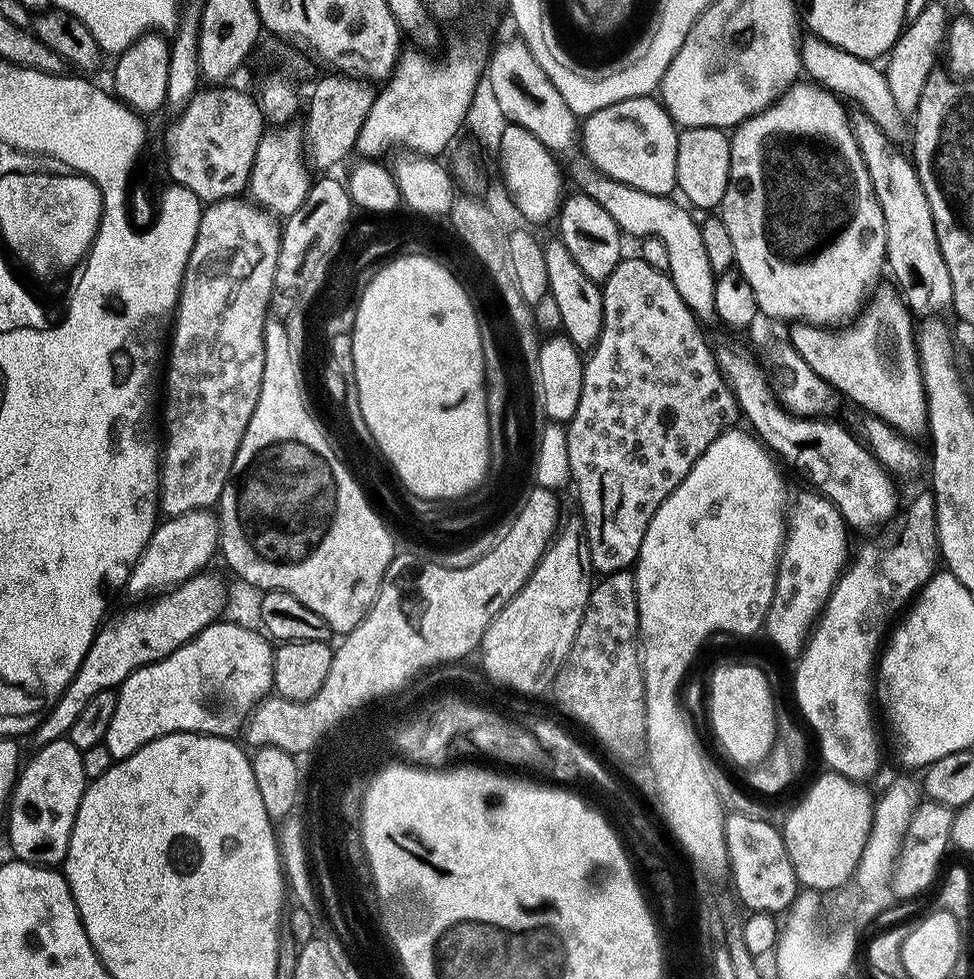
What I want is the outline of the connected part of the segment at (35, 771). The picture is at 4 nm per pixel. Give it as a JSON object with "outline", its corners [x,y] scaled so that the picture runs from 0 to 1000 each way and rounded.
{"outline":[[[70,754],[56,756],[50,760],[42,760],[36,765],[33,773],[28,773],[16,794],[16,804],[12,807],[12,815],[8,822],[6,841],[8,841],[8,862],[12,865],[12,874],[26,883],[40,883],[43,887],[65,884],[70,871],[72,852],[76,848],[76,836],[80,831],[80,823],[86,814],[88,798],[84,787],[84,767],[79,765]]]}

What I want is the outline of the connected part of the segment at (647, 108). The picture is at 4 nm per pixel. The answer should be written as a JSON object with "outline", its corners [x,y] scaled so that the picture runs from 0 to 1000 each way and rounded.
{"outline":[[[656,98],[655,100],[647,100],[643,104],[630,104],[630,108],[622,108],[618,112],[614,112],[610,116],[606,116],[598,127],[598,153],[604,158],[603,166],[611,172],[617,180],[625,180],[640,188],[651,190],[655,194],[663,194],[663,198],[676,198],[677,200],[687,199],[695,191],[693,165],[696,160],[696,129],[690,124],[690,118],[682,111],[681,105],[677,101],[669,98]]]}

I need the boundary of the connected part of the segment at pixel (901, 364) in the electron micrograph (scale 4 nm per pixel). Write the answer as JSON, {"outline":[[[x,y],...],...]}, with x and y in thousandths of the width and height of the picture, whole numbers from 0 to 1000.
{"outline":[[[874,328],[870,337],[843,337],[838,333],[817,333],[813,339],[812,354],[818,356],[829,372],[850,389],[863,406],[876,409],[892,417],[896,426],[909,429],[916,437],[933,447],[945,447],[954,440],[952,402],[949,400],[948,382],[945,377],[944,358],[934,360],[883,360],[883,335],[885,329]]]}

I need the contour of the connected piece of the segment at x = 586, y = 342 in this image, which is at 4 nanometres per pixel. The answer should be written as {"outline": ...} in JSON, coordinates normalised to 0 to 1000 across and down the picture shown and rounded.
{"outline":[[[574,243],[560,244],[557,250],[563,297],[573,308],[578,342],[583,343],[585,349],[589,349],[589,353],[595,356],[597,361],[603,362],[608,359],[618,341],[620,314],[618,313],[617,291],[598,277],[598,272],[589,268],[585,255],[581,255],[581,251]]]}

